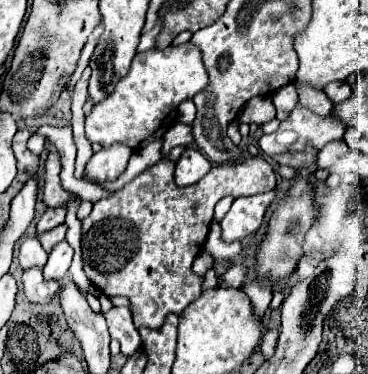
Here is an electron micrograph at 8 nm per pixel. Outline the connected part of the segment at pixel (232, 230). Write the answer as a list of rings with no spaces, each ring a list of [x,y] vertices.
[[[276,190],[256,194],[256,196],[246,196],[246,198],[236,198],[224,220],[220,222],[222,226],[222,240],[224,242],[236,242],[244,240],[250,234],[256,234],[268,206],[276,200]]]

